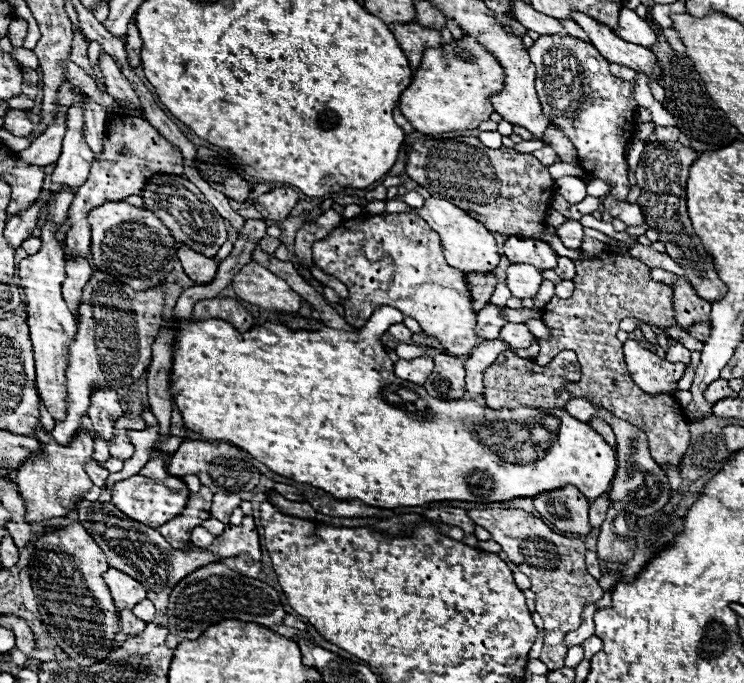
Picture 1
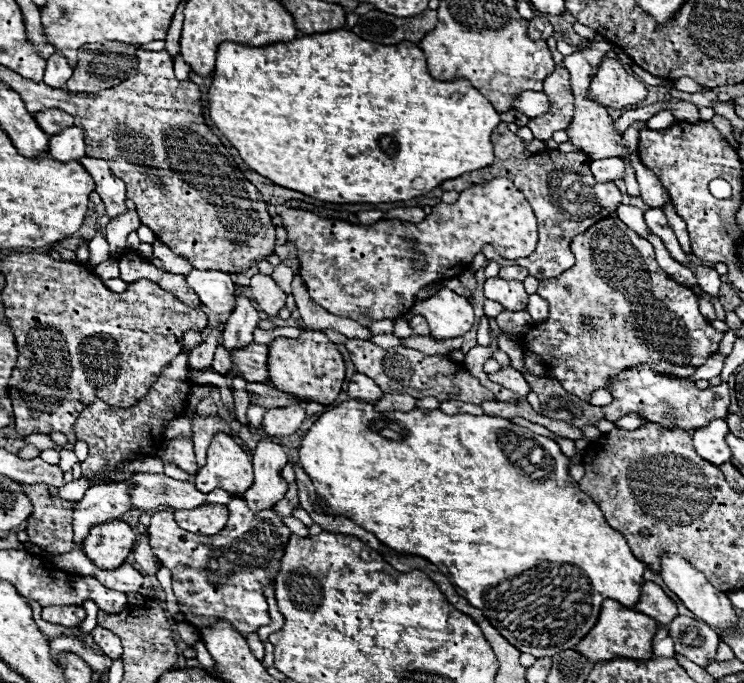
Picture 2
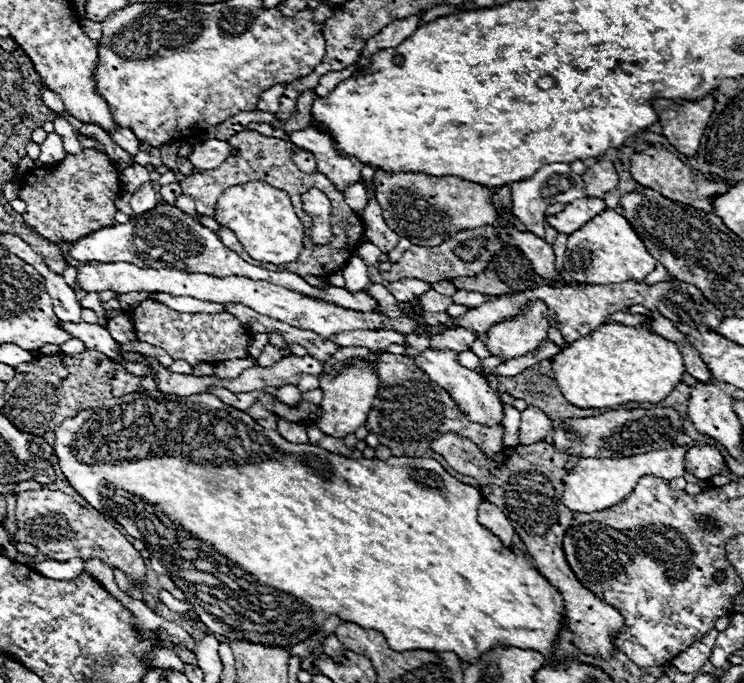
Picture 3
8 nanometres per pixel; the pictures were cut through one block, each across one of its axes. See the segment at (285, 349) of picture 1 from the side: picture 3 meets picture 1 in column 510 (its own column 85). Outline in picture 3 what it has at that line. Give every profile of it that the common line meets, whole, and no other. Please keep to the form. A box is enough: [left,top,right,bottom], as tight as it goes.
[54,390,566,664]

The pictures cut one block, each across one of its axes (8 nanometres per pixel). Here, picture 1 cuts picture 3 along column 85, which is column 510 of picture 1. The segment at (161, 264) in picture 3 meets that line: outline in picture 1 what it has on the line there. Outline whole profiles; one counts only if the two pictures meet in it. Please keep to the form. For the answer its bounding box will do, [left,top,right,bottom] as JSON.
[504,236,556,270]

